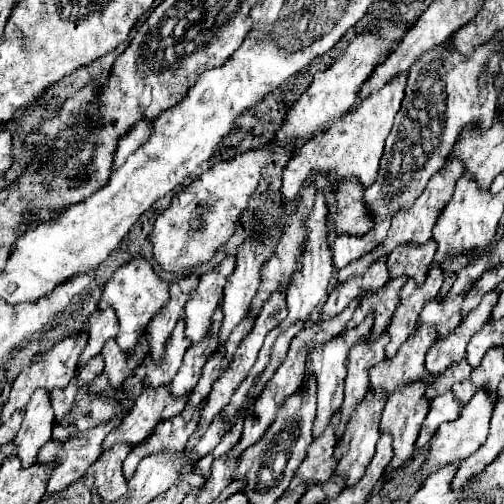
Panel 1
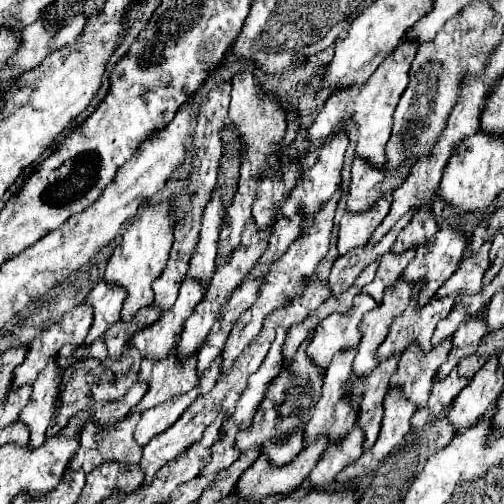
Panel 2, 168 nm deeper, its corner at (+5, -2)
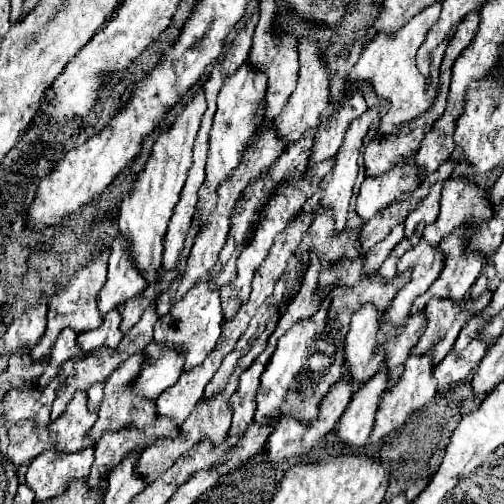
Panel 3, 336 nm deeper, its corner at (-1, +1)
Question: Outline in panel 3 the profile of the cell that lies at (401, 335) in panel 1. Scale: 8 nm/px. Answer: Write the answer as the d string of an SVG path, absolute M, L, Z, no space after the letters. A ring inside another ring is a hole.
M460 177L460 179L446 179L444 181L444 189L442 189L442 197L440 197L440 215L438 215L436 223L426 225L424 239L430 245L438 245L442 237L446 237L448 233L452 233L454 229L458 229L462 225L470 225L468 237L472 237L478 231L478 225L482 221L490 221L492 213L494 213L494 207L490 205L488 191L478 189L476 183L472 183L472 181L464 179L464 177Z

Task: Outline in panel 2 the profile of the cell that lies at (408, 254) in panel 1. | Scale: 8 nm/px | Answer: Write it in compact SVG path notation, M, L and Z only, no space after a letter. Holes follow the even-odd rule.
M422 210L418 214L414 214L414 218L410 220L410 224L398 234L394 246L392 246L392 252L394 254L402 254L410 248L418 248L422 246L424 242L430 242L434 240L434 234L438 232L438 224L434 220L434 214L432 210Z

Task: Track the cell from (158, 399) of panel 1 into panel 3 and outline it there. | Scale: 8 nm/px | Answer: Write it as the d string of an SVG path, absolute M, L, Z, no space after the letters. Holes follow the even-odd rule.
M246 245L234 249L232 257L224 265L224 269L218 273L218 277L212 279L212 275L206 273L206 277L202 277L202 281L198 281L198 285L194 285L194 289L190 289L190 293L186 293L186 297L182 297L182 301L178 301L178 305L174 305L174 309L170 309L170 313L160 317L154 325L154 341L166 341L168 347L178 347L186 353L184 369L192 369L192 367L200 365L206 359L206 355L214 349L216 339L220 337L220 325L224 319L222 305L220 305L222 303L220 301L220 287L234 281L236 259L244 247ZM210 283L214 283L214 287L210 287Z

